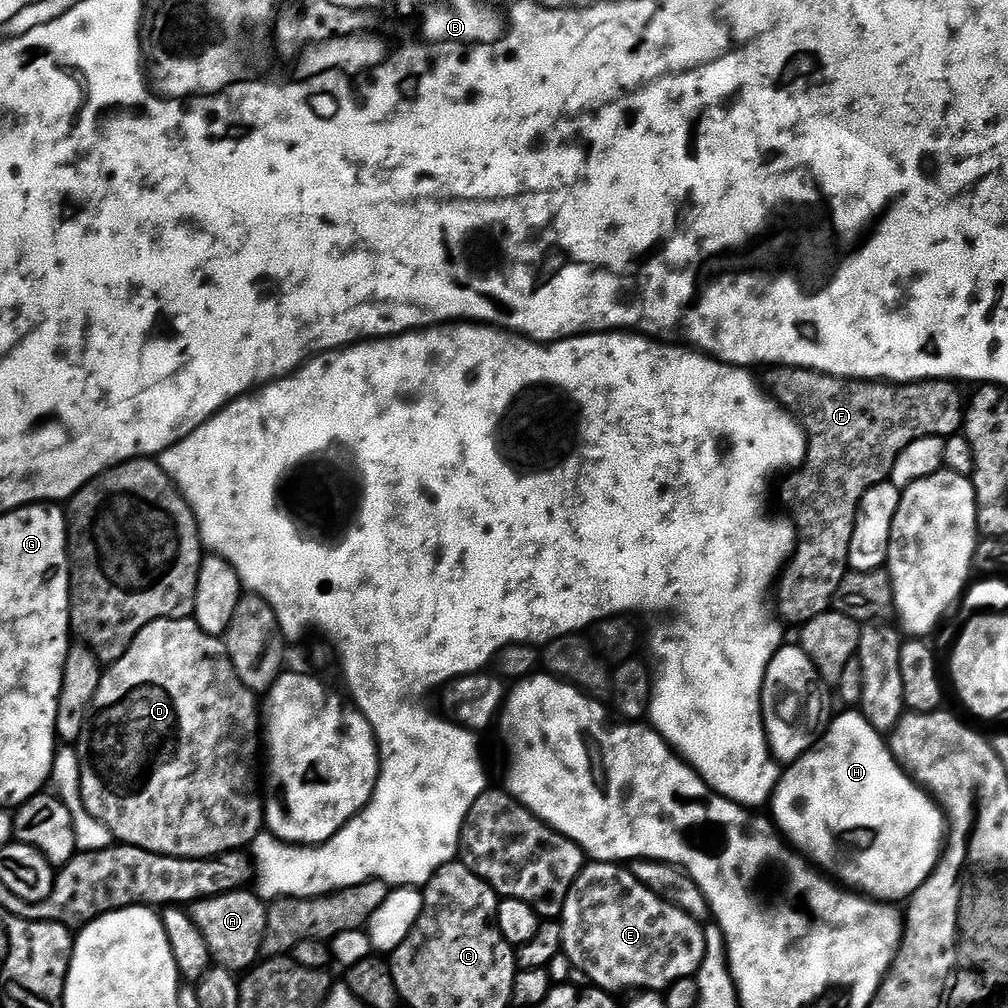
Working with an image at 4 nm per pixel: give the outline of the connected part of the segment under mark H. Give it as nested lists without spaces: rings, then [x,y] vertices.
[[[844,711],[848,712],[841,716],[839,713],[833,719],[815,748],[783,769],[770,801],[771,815],[780,831],[799,851],[849,889],[873,900],[907,901],[932,879],[932,873],[942,859],[946,816],[941,805],[896,759],[889,741],[864,717],[864,713]]]

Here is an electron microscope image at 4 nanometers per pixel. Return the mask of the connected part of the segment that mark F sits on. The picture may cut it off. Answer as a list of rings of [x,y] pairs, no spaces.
[[[772,366],[767,369],[768,372],[762,376],[762,384],[770,393],[772,399],[776,400],[783,406],[786,411],[792,413],[799,420],[800,425],[804,427],[804,433],[808,435],[808,453],[803,464],[799,468],[787,473],[784,485],[780,488],[780,500],[784,503],[787,515],[796,526],[798,533],[798,543],[796,545],[796,553],[792,555],[792,559],[784,565],[784,571],[778,577],[778,583],[774,588],[774,608],[778,613],[779,619],[785,625],[802,626],[806,622],[810,622],[810,618],[818,618],[818,614],[826,614],[833,611],[836,604],[836,596],[840,592],[840,587],[845,578],[848,577],[850,571],[848,559],[850,558],[850,546],[854,538],[854,530],[856,529],[856,514],[860,510],[862,498],[875,486],[875,484],[885,483],[891,477],[894,466],[898,462],[898,458],[911,444],[918,438],[926,438],[927,436],[955,436],[963,429],[964,418],[966,415],[966,396],[960,393],[959,383],[951,380],[914,380],[911,384],[894,384],[887,380],[848,380],[844,376],[831,376],[825,372],[815,372],[812,368],[789,368],[787,366]]]

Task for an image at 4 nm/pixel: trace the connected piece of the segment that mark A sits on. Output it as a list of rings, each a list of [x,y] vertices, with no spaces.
[[[255,891],[227,892],[221,896],[212,896],[209,900],[198,900],[191,905],[190,915],[198,930],[202,930],[212,959],[219,967],[231,968],[240,974],[251,969],[261,959],[260,951],[266,948],[268,938],[270,908]]]

